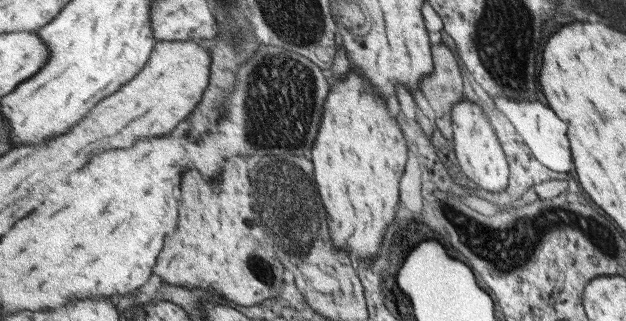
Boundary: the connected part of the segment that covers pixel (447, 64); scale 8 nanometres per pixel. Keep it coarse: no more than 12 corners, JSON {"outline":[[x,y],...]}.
{"outline":[[432,45],[434,71],[420,92],[434,124],[452,139],[450,104],[462,98],[454,56]]}

